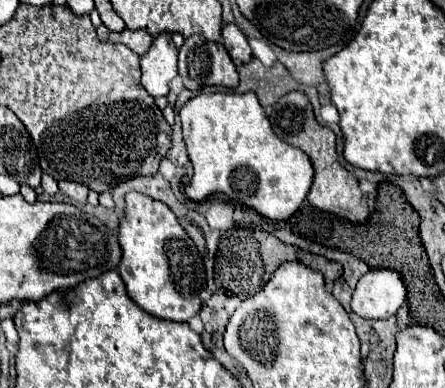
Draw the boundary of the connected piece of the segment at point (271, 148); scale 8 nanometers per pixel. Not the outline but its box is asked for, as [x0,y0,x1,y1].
[180,92,314,222]

